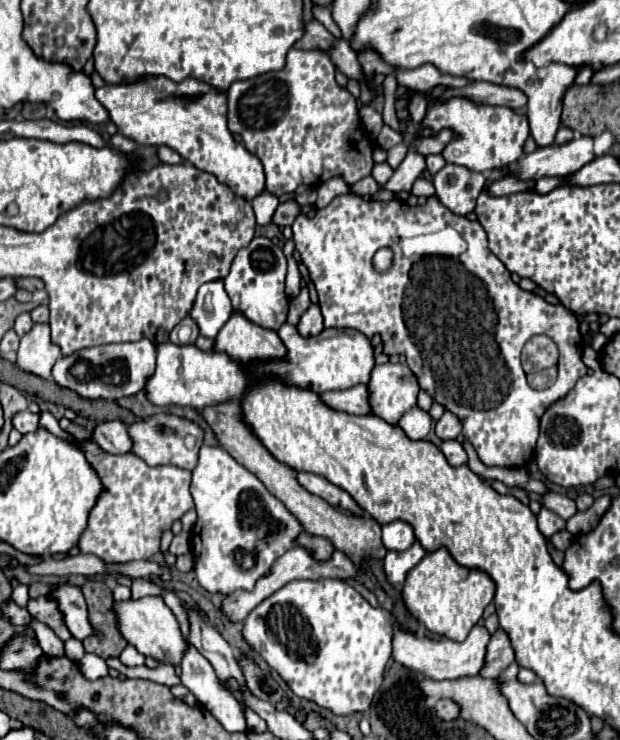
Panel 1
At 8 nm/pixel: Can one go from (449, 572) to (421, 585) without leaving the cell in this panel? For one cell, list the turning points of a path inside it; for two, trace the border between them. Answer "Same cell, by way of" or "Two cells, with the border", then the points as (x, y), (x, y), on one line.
Same cell, by way of (438, 582)

